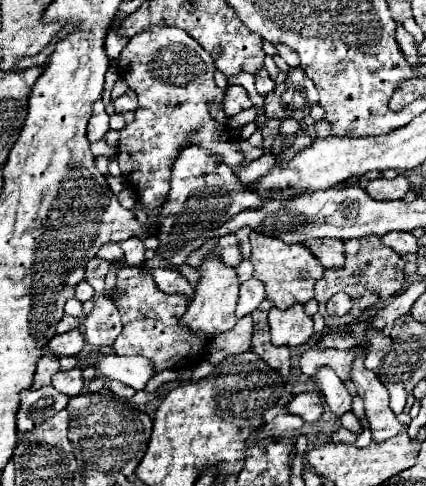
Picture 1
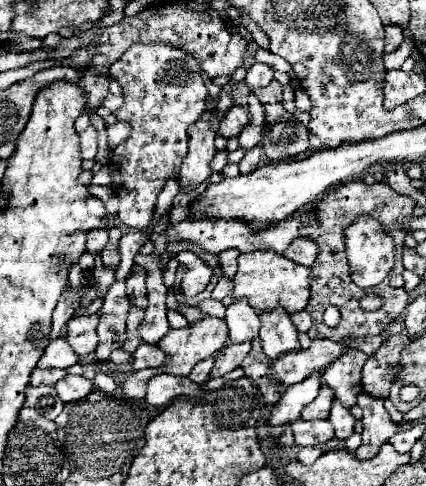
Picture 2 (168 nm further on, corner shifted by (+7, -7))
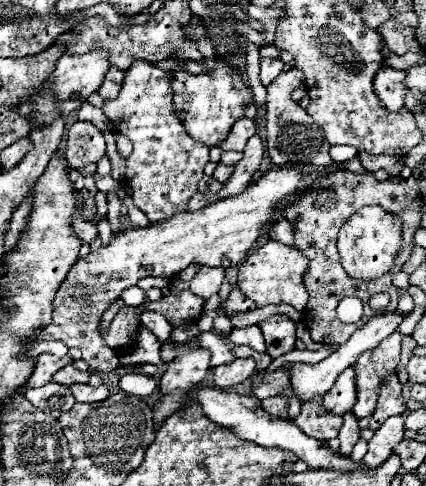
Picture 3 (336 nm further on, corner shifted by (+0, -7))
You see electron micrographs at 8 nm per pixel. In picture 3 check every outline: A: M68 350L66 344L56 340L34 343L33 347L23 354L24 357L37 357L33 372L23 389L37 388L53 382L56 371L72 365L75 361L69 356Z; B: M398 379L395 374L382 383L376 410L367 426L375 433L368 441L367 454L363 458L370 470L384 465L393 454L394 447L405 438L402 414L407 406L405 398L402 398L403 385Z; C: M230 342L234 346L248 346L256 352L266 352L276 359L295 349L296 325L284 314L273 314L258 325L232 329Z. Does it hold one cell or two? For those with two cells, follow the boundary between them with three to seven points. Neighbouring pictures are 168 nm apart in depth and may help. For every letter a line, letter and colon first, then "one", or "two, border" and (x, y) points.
A: two, border (67, 354), (57, 356), (54, 353), (44, 352), (37, 357)
B: two, border (401, 415), (390, 415), (375, 430), (375, 433)
C: two, border (257, 325), (264, 340), (265, 351)

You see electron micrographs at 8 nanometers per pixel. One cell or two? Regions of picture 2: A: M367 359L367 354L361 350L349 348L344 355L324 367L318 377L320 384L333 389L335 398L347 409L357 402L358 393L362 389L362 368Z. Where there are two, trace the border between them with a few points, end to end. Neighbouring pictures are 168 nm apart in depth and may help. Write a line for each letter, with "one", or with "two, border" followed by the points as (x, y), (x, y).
A: one

